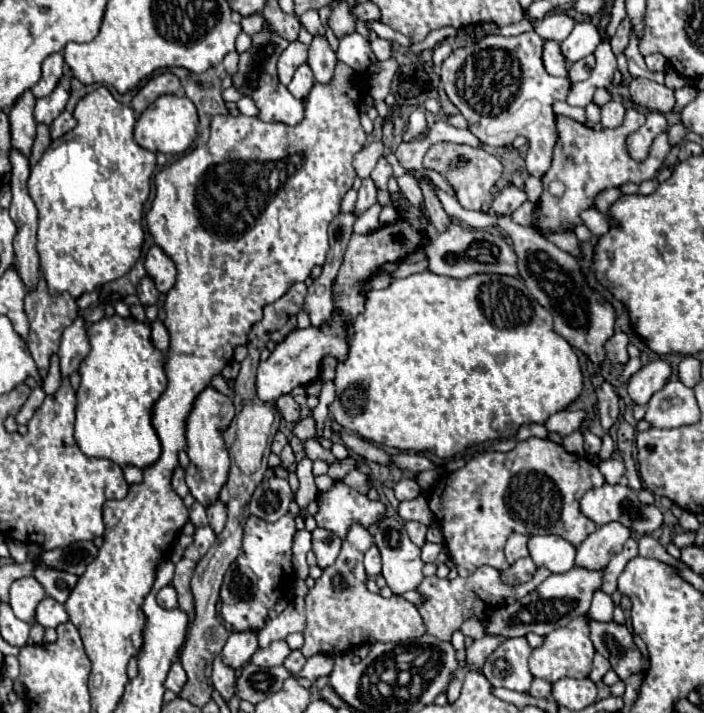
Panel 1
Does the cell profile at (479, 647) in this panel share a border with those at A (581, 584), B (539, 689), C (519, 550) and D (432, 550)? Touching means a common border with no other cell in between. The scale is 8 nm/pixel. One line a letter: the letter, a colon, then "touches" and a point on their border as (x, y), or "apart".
A: touches (498, 633)
B: apart
C: apart
D: apart

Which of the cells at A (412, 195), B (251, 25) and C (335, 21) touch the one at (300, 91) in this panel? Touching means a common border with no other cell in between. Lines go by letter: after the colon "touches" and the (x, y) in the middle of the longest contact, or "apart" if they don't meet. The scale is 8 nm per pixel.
A: apart
B: apart
C: apart

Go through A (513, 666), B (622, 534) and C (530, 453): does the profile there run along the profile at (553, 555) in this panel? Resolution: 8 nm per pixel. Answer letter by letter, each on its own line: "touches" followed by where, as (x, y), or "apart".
A: apart
B: touches (575, 556)
C: touches (556, 535)

